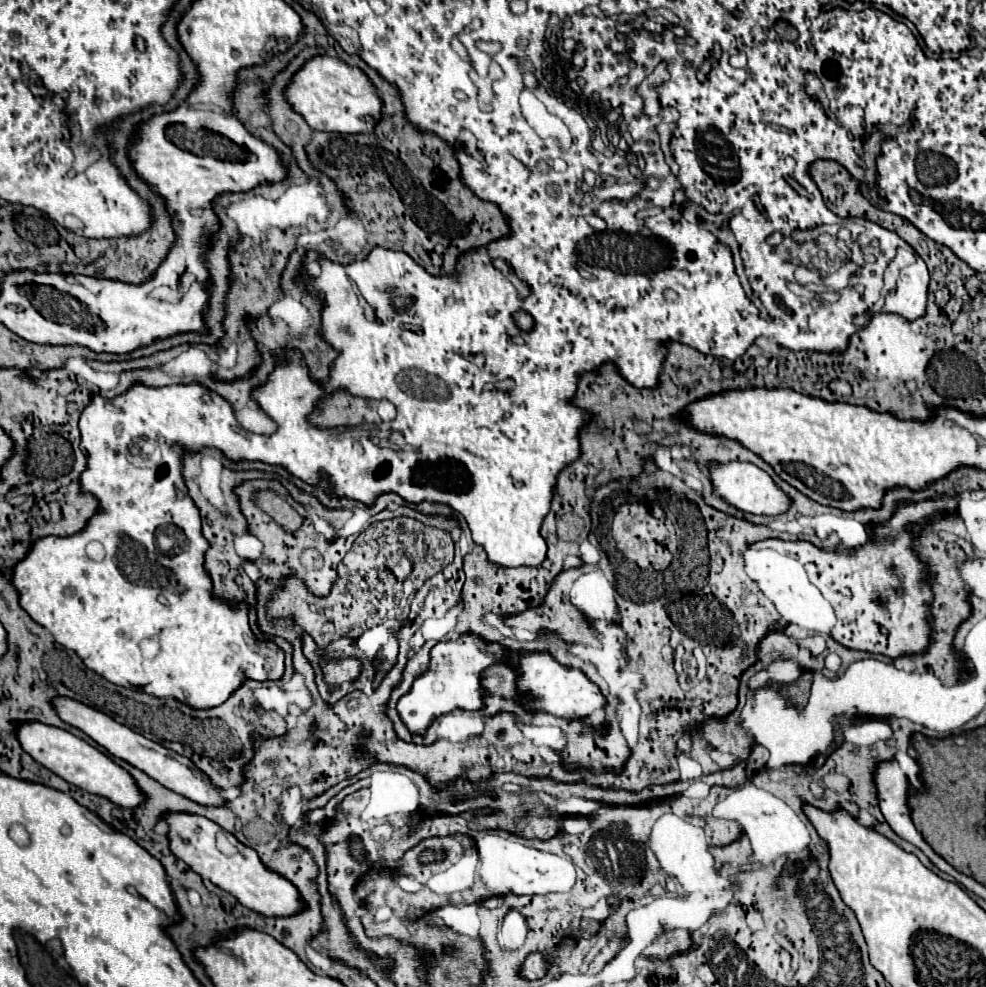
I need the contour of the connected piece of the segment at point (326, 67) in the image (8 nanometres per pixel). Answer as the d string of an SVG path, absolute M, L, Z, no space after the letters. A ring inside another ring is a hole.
M318 54L304 62L304 66L292 76L284 88L284 98L296 110L310 128L340 134L370 132L380 118L382 102L360 68L352 68L336 56Z

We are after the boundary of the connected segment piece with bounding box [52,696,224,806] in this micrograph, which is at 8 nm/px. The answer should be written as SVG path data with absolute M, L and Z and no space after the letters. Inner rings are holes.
M56 696L56 698L52 698L52 706L54 706L54 710L56 710L56 714L60 716L62 722L82 730L94 742L104 746L114 758L126 760L128 764L146 772L150 778L158 780L168 790L174 790L174 792L178 792L178 794L182 794L182 796L186 796L186 798L190 798L198 804L204 804L204 806L224 804L224 798L214 790L214 786L210 784L206 774L202 774L186 756L180 756L174 750L168 750L168 748L144 738L142 734L130 730L128 726L122 726L116 720L112 720L108 714L102 714L100 710L94 710L94 708L78 702L78 700L72 700L72 698L66 698L66 696Z

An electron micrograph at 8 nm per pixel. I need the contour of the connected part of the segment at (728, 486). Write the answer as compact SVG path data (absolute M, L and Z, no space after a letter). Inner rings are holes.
M730 462L726 466L716 466L710 470L710 478L714 482L716 494L726 498L732 506L740 508L742 512L750 512L750 514L766 514L766 516L774 516L774 514L782 514L788 510L790 500L788 496L772 482L772 478L756 468L754 464L744 464L744 462Z

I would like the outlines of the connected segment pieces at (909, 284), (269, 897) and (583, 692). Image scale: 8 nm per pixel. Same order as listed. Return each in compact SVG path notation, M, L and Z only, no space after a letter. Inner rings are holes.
M906 266L898 276L894 292L886 294L882 312L894 312L908 320L916 320L924 316L926 294L928 294L928 284L918 282L916 266Z
M164 814L162 820L168 826L170 852L176 858L184 860L196 874L200 874L202 878L220 886L222 890L230 892L246 908L256 910L264 916L290 916L302 908L298 890L282 876L264 868L264 864L258 860L258 854L254 848L240 844L234 834L222 830L216 822L210 822L208 818L202 818L198 814ZM220 834L224 834L228 838L228 842L234 846L236 852L232 856L224 854L218 848Z
M544 652L522 656L520 668L524 672L524 678L520 680L520 688L526 690L528 694L532 694L532 702L528 704L528 708L552 712L552 714L564 716L564 718L580 716L580 718L586 718L592 724L598 724L598 722L604 720L602 706L604 706L606 700L600 694L598 686L592 684L580 670L560 666L550 654L544 654Z

